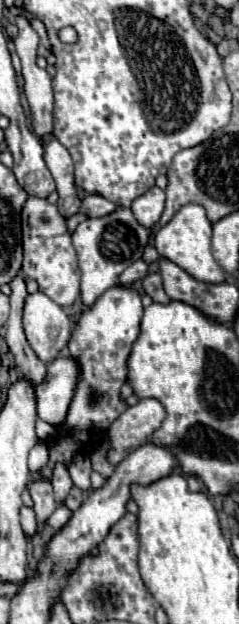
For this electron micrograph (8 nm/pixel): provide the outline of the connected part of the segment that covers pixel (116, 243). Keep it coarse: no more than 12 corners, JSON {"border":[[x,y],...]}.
{"border":[[129,207],[73,233],[89,307],[149,241]]}

